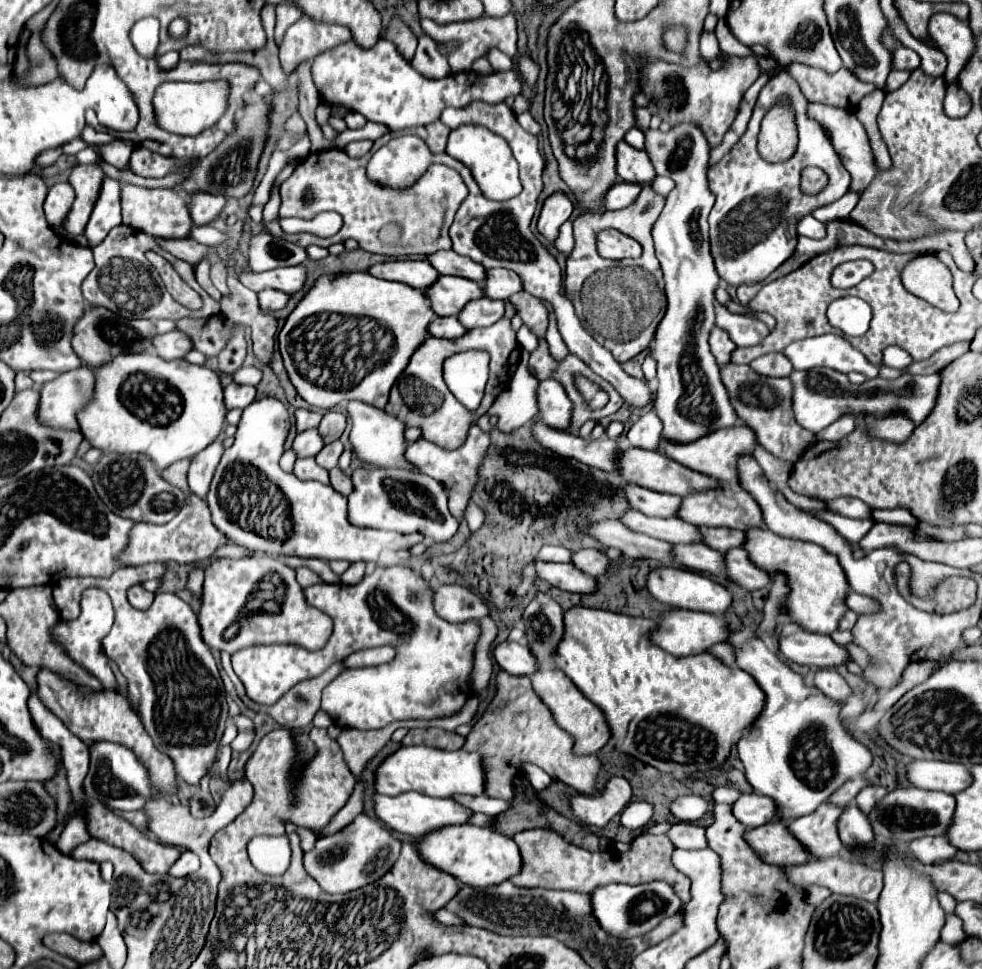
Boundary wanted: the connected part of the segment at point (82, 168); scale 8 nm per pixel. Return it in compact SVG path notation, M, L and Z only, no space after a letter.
M93 163L93 165L75 165L71 169L69 183L75 187L77 197L75 197L71 213L67 215L67 219L63 223L63 227L69 235L77 237L85 231L91 209L93 209L93 205L99 197L99 189L103 185L103 179L105 179L105 173L97 163Z

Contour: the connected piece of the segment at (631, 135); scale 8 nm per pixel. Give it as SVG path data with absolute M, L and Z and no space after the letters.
M631 129L627 135L625 135L625 141L629 145L633 145L635 149L645 149L645 133L641 129Z

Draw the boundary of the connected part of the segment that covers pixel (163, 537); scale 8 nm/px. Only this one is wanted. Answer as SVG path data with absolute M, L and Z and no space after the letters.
M189 491L185 507L177 513L177 517L173 521L169 521L165 525L135 523L131 529L127 549L123 549L123 553L119 553L117 559L119 559L119 563L131 565L131 567L153 563L153 561L167 561L167 563L177 561L177 563L189 563L189 565L195 565L195 563L207 565L213 551L223 543L227 543L227 539L211 523L211 513L209 513L207 503Z

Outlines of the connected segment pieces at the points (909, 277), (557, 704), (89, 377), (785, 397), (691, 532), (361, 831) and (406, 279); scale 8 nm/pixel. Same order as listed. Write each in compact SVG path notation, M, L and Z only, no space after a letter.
M935 255L915 257L903 271L903 285L921 299L943 311L957 311L959 299L953 291L949 269Z
M539 669L537 673L531 675L531 681L533 681L535 693L551 709L551 713L553 713L555 721L561 725L561 729L569 731L575 737L575 753L577 755L599 753L607 745L611 731L609 731L603 711L595 703L591 703L585 695L581 695L577 685L561 669Z
M81 365L77 369L59 373L53 381L43 383L39 389L39 423L51 425L53 429L75 429L75 431L79 431L77 413L91 399L91 393L95 389L93 385L95 385L95 369L91 365Z
M725 365L721 367L721 379L729 391L735 413L739 415L743 423L747 423L747 427L755 431L757 443L761 443L769 453L773 453L775 457L783 461L795 463L807 451L807 447L815 443L813 433L803 429L795 421L795 415L791 409L791 379L789 377L783 377L783 379L763 377L763 375L757 375L749 365Z
M631 511L621 519L627 527L633 531L663 539L667 543L703 543L703 533L699 533L697 525L691 525L679 517L671 519L659 519L659 517L647 517L641 511Z
M361 813L353 819L351 825L343 827L341 831L327 837L319 837L315 849L305 853L303 861L307 873L321 885L323 891L347 893L383 877L397 861L399 851L401 841L391 837L389 829L383 823L369 817L367 813Z
M387 261L369 269L371 275L387 281L407 283L415 289L429 289L439 279L437 269L429 261Z

